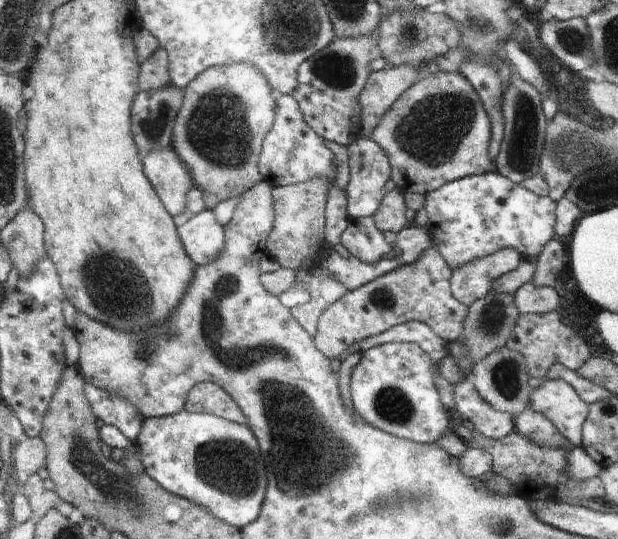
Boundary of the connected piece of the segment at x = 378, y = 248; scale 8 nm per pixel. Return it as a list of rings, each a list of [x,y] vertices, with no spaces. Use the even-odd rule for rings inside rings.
[[[373,216],[352,219],[344,230],[341,243],[353,256],[369,264],[375,264],[389,248],[383,231],[375,226]]]

